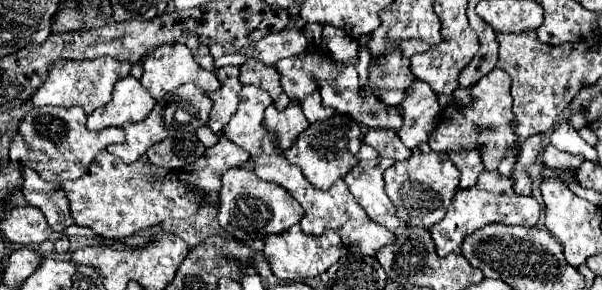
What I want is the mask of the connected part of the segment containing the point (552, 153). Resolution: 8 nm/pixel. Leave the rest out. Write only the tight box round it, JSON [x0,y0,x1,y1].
[542,145,586,169]

